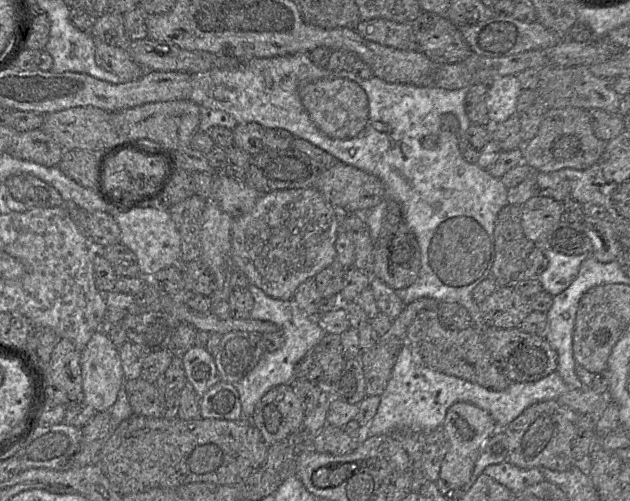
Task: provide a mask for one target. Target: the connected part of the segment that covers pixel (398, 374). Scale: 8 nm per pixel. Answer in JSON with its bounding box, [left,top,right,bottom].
[368,344,572,435]

